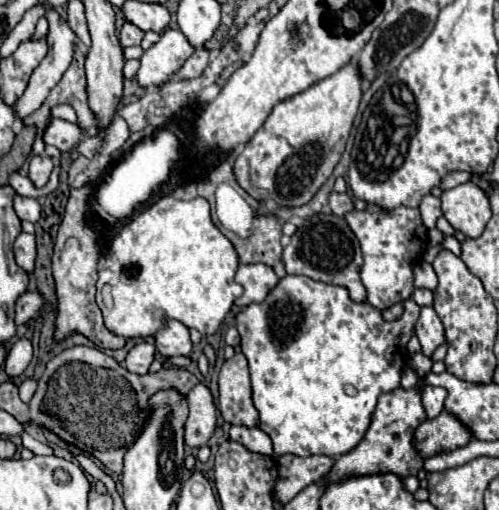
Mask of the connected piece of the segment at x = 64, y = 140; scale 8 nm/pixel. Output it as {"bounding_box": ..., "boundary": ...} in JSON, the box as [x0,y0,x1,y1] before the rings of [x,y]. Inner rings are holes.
{"bounding_box":[44,118,98,150],"boundary":[[[52,118],[50,120],[50,124],[46,126],[46,130],[44,130],[44,142],[46,144],[52,144],[52,146],[56,146],[58,150],[70,150],[72,146],[74,146],[74,142],[78,144],[82,138],[86,138],[86,136],[95,136],[98,134],[98,127],[96,125],[92,126],[90,130],[86,130],[86,132],[82,132],[76,124],[72,124],[72,122],[66,122],[66,120],[60,120],[60,118]]]}

